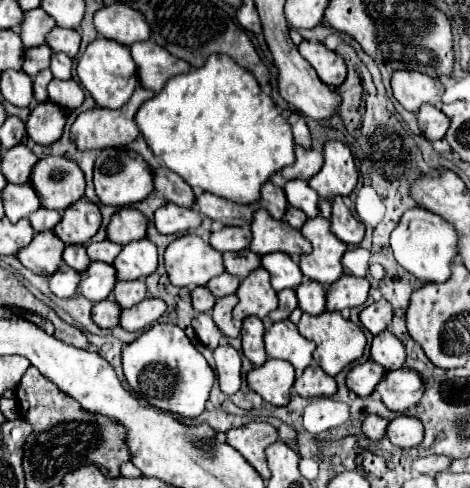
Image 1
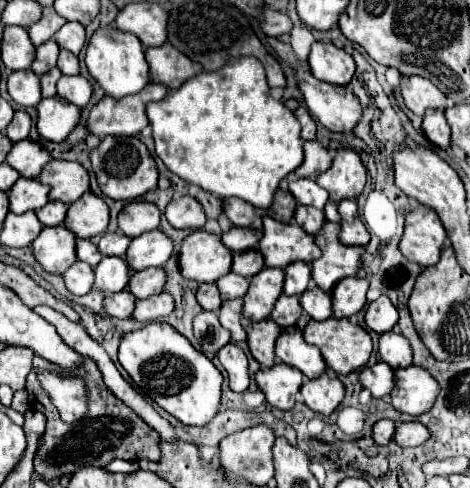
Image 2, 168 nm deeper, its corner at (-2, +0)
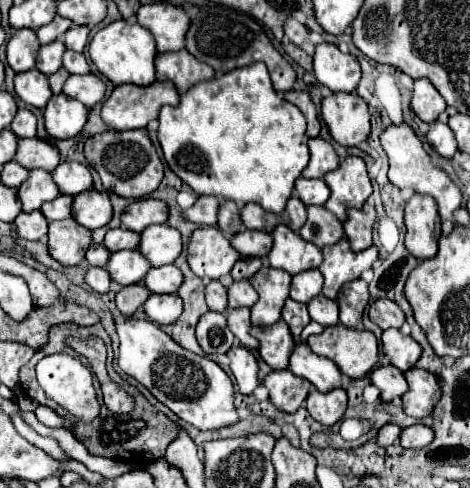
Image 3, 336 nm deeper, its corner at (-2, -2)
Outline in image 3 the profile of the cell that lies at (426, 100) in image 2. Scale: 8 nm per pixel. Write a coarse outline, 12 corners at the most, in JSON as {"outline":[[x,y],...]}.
{"outline":[[426,78],[414,80],[412,110],[436,122],[448,104]]}

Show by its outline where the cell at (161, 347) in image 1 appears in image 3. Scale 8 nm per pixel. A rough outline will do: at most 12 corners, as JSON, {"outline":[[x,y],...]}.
{"outline":[[122,320],[120,370],[198,430],[238,422],[232,380],[148,320]]}

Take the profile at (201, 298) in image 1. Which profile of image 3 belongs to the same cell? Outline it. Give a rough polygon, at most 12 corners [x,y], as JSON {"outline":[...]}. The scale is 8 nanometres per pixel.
{"outline":[[206,284],[206,304],[214,312],[226,310],[226,286]]}

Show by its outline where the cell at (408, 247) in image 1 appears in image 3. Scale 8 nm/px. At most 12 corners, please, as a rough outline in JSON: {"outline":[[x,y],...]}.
{"outline":[[430,196],[404,208],[406,248],[418,260],[438,250],[440,216]]}

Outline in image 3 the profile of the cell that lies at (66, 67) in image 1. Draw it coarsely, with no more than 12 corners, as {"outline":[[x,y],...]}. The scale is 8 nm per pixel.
{"outline":[[64,52],[64,68],[70,74],[88,74],[84,54]]}

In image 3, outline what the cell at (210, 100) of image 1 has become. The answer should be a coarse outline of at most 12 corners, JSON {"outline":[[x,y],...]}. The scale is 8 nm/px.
{"outline":[[264,62],[162,106],[158,142],[196,194],[280,214],[306,120]]}

